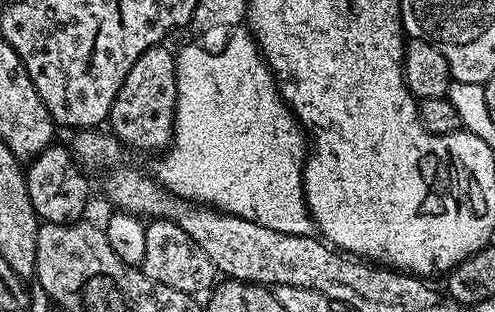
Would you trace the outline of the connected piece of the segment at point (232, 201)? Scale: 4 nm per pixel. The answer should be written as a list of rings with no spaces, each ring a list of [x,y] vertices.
[[[235,29],[223,51],[214,55],[203,47],[178,48],[175,56],[177,105],[175,133],[171,146],[153,170],[154,178],[177,197],[203,203],[236,215],[245,221],[277,229],[277,233],[309,235],[316,230],[307,199],[303,195],[303,164],[309,154],[309,139],[290,107],[283,102],[279,84],[271,74],[263,52],[255,44],[255,36],[247,29]]]

